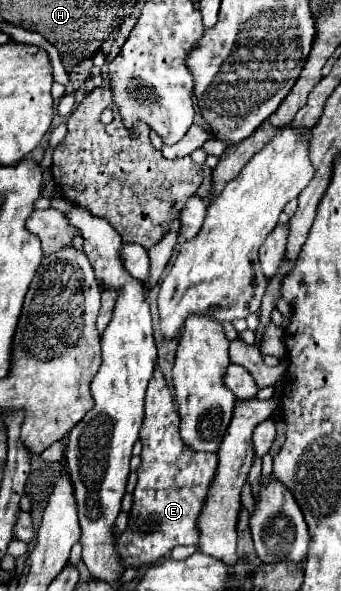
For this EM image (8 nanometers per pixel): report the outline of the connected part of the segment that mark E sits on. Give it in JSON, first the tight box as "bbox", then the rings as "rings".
{"bbox":[117,366,217,568],"rings":[[[155,366],[155,374],[147,386],[145,420],[141,428],[141,466],[137,470],[137,498],[133,492],[133,508],[129,512],[129,528],[117,540],[117,556],[123,568],[141,568],[155,564],[175,546],[197,546],[197,518],[205,502],[209,482],[217,470],[215,452],[191,450],[179,436],[179,414],[173,406],[167,382]]]}

